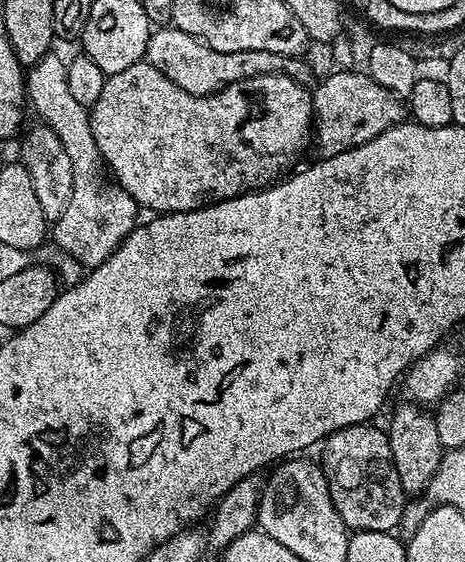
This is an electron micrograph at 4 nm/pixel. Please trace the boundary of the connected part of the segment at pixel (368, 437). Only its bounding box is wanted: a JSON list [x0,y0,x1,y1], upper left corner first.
[320,424,408,531]

